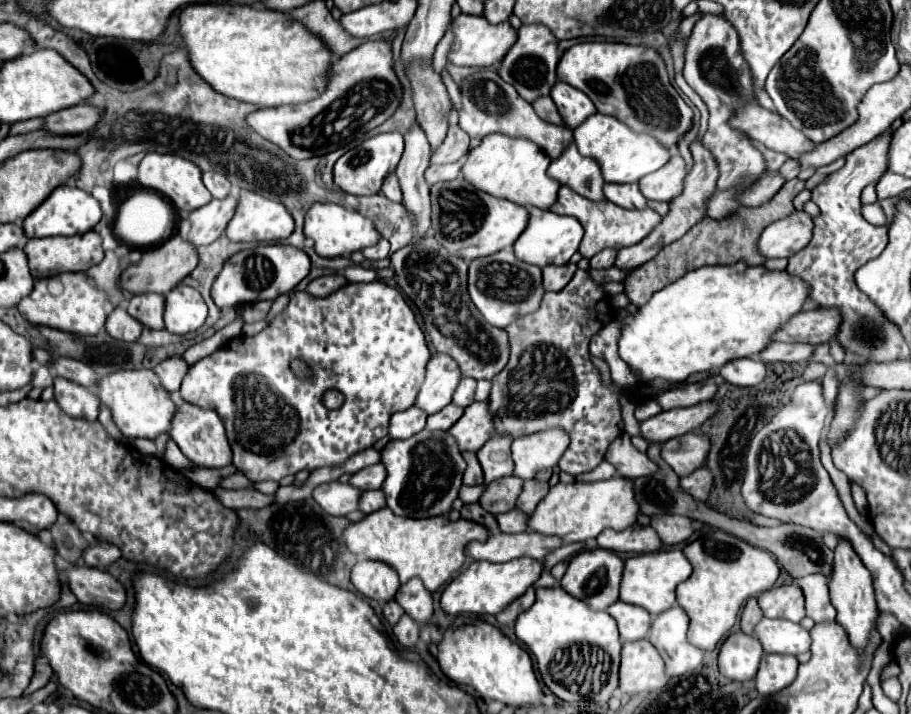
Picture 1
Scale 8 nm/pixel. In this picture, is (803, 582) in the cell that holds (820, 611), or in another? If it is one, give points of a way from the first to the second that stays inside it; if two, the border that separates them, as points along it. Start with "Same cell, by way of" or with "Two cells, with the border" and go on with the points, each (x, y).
Same cell, by way of (817, 592)

